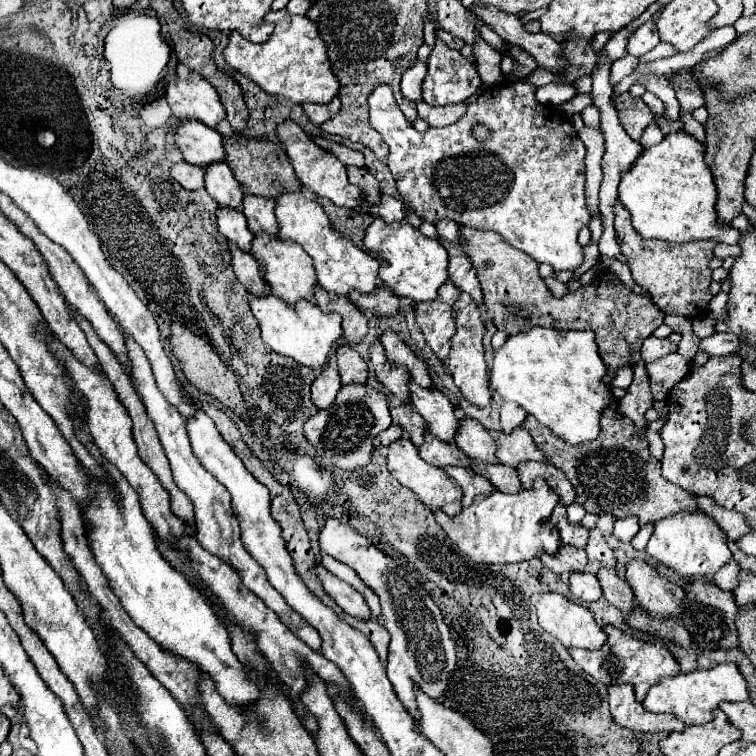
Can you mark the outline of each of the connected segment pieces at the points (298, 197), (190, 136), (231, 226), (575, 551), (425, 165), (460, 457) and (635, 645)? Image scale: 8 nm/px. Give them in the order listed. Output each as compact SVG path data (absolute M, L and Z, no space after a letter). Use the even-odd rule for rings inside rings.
M304 190L280 192L276 200L276 222L278 222L278 236L284 240L288 238L298 242L304 248L304 252L314 260L316 278L326 290L342 296L346 296L348 290L358 290L364 294L372 292L378 276L376 258L360 250L348 236L342 236L340 232L336 232L328 220L328 214L322 210L322 206L314 202L314 198L308 198Z
M180 120L176 126L176 146L182 150L184 160L194 166L208 166L224 160L224 148L220 146L220 134L204 126L198 120Z
M218 206L216 218L218 218L216 226L218 226L220 234L224 234L234 244L238 244L242 250L250 252L250 244L252 244L254 236L248 230L246 216L240 210L234 210L234 208L228 208L228 206Z
M560 546L556 554L542 552L540 560L544 566L548 566L556 574L570 574L570 572L582 572L588 564L586 552L576 546Z
M530 82L490 86L478 98L458 122L418 132L394 102L390 86L378 86L370 94L370 122L390 148L388 166L404 204L432 224L448 218L462 226L494 230L510 246L526 252L536 262L550 264L556 272L576 270L584 258L578 232L590 222L584 196L586 146L578 138L572 122L558 108L544 106L536 100L536 86ZM474 126L484 126L490 136L476 140L472 134Z
M428 430L424 432L424 444L418 448L418 452L426 462L430 462L438 468L442 468L442 466L468 468L470 466L470 460L462 450L456 450L456 446L452 446L452 442L436 440Z
M606 626L606 634L608 634L608 640L600 650L570 648L568 652L574 658L574 662L584 672L594 676L596 680L600 680L600 682L604 682L608 686L610 684L632 684L638 702L642 702L646 698L646 692L650 690L650 686L654 686L660 678L674 676L674 674L680 672L680 666L678 666L674 654L664 644L638 640L638 638L622 632L616 626Z

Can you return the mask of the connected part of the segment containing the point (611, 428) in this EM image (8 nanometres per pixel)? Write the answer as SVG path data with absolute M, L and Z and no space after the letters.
M526 416L522 428L526 428L534 440L534 444L544 452L546 460L558 466L568 474L568 480L576 488L576 502L594 514L612 514L616 518L638 516L640 526L648 522L658 522L668 514L676 514L680 510L696 510L696 502L690 492L680 490L680 486L668 482L662 476L660 462L650 456L648 442L636 436L636 428L628 418L612 420L608 416L600 422L600 436L584 446L568 446L560 442L546 426L540 426L536 418Z

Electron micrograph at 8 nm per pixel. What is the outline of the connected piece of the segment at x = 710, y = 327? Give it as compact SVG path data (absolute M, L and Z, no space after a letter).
M708 316L694 318L692 324L694 324L694 334L696 334L698 338L708 338L710 334L716 332L716 322L714 322L712 318L708 318Z

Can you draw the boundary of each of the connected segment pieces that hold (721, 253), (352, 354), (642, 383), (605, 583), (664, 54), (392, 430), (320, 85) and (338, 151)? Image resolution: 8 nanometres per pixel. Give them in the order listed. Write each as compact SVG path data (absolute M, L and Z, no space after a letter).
M716 244L716 248L714 248L714 256L716 256L716 258L728 258L728 256L736 258L736 254L740 254L740 248L738 248L738 246Z
M338 346L338 350L336 350L336 364L338 364L338 374L340 374L342 384L350 384L350 382L364 384L366 382L368 366L358 356L358 352L352 350L350 346Z
M642 360L636 362L634 380L628 388L628 394L618 402L618 410L624 412L640 432L648 424L646 418L644 418L644 412L648 408L652 408L652 404L654 404L654 398L652 398L652 392L650 392L650 380L648 380L648 374L646 374L644 366L646 364Z
M600 564L598 572L596 572L600 584L602 584L602 590L604 590L604 598L620 608L620 610L626 610L630 612L634 608L634 594L632 594L632 588L628 586L626 580L622 580L614 568L608 568L604 564Z
M660 42L656 48L652 48L648 54L644 54L644 56L640 56L638 60L640 62L652 62L652 60L658 60L658 58L668 58L668 56L672 56L674 54L674 48L672 46L668 46L666 42Z
M392 424L390 428L386 428L384 432L380 432L376 438L374 438L374 448L380 448L380 446L390 446L396 438L400 438L402 436L402 430L400 430L400 426L396 426L396 424Z
M272 10L264 16L264 20L274 24L274 34L270 40L264 44L254 44L238 32L232 32L230 44L224 50L226 62L240 74L250 76L250 80L254 80L268 94L284 96L294 104L328 104L334 96L338 96L340 82L332 72L326 44L318 34L318 26L306 16L294 16L288 10Z
M330 144L330 152L342 162L342 164L346 164L346 166L358 166L358 168L362 168L364 166L364 156L360 154L360 152L356 152L356 150L352 150L352 148L348 148L348 146L342 146L342 144Z

